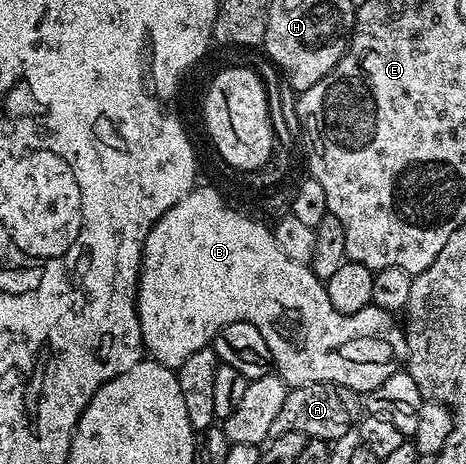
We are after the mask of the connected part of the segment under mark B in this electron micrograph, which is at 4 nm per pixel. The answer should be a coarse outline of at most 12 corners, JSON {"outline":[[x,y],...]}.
{"outline":[[197,192],[145,235],[144,351],[251,322],[289,388],[371,394],[405,330]]}

